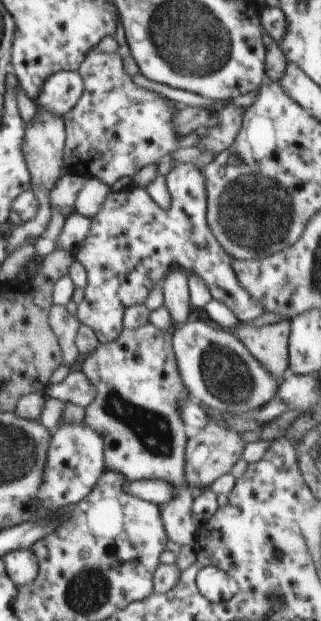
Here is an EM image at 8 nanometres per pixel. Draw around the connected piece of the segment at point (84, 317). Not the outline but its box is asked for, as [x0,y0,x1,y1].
[73,160,264,344]

